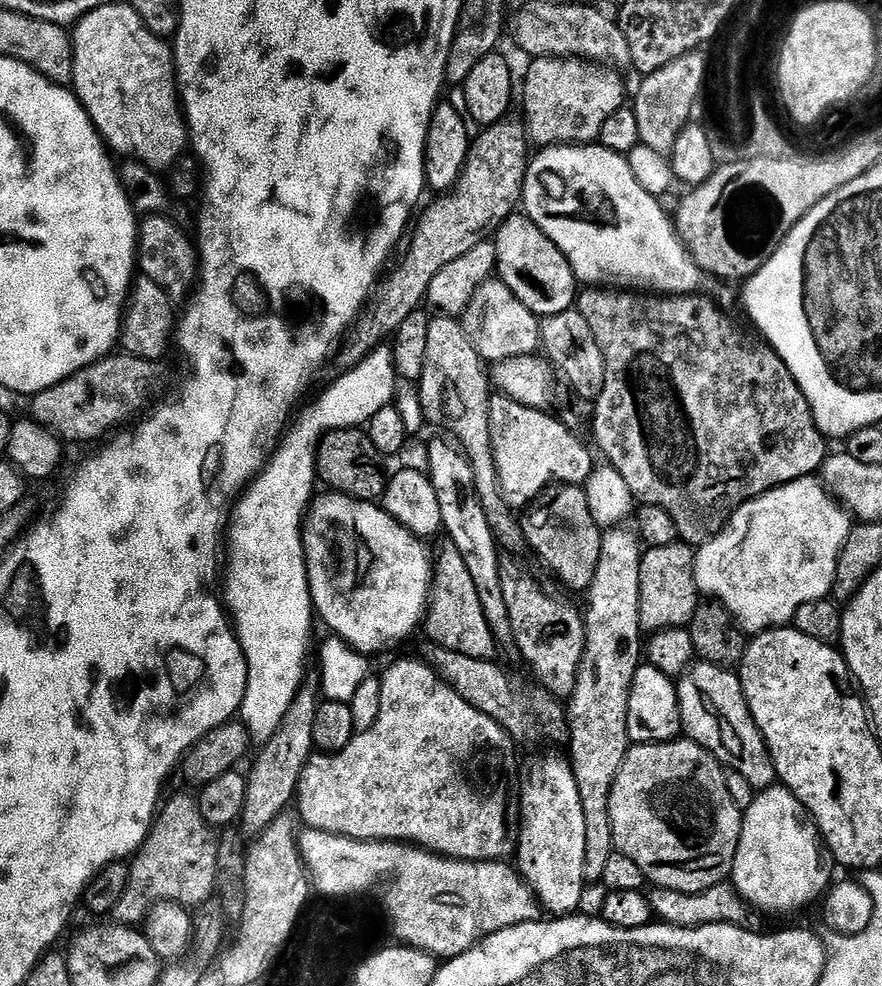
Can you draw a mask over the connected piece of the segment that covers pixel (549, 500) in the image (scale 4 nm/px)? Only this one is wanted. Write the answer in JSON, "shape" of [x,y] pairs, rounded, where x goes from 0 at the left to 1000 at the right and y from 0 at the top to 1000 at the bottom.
{"shape":[[[627,491],[603,508],[596,522],[592,534],[598,555],[617,567],[618,574],[637,591],[659,598],[670,596],[683,562],[685,540],[669,521],[663,496],[656,491]]]}

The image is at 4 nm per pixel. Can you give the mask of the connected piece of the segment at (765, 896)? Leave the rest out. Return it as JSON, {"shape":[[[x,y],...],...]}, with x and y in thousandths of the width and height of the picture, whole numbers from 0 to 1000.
{"shape":[[[876,797],[863,802],[854,815],[842,820],[842,825],[840,853],[837,854],[836,868],[828,887],[828,896],[834,906],[854,922],[863,921],[866,925],[902,925],[925,912],[929,914],[940,904],[946,890],[939,881],[940,873],[932,859],[930,843],[925,841],[925,835],[921,833],[909,813],[905,813],[901,805],[892,799]]]}

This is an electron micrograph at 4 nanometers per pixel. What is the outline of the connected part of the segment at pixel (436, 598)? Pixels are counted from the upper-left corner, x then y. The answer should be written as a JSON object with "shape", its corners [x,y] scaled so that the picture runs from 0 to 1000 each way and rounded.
{"shape":[[[497,564],[493,569],[483,637],[490,640],[489,648],[493,652],[519,663],[528,663],[543,669],[561,666],[565,650],[551,631],[551,623],[542,604],[542,594],[537,594],[537,586],[534,585],[528,570],[517,568],[517,564]]]}

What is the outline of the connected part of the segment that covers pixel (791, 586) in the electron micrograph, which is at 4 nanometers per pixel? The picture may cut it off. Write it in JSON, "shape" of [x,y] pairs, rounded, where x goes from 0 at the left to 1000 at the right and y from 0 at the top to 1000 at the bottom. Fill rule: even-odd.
{"shape":[[[910,483],[908,487],[888,491],[872,499],[865,499],[854,507],[846,507],[825,525],[821,537],[813,544],[805,545],[795,556],[788,557],[785,577],[790,601],[817,613],[845,643],[861,643],[872,641],[874,637],[897,634],[905,615],[909,615],[909,611],[924,609],[927,604],[924,594],[912,592],[907,585],[912,580],[910,560],[916,548],[924,544],[930,548],[939,548],[939,572],[946,574],[968,534],[967,524],[957,512],[949,509],[933,490],[921,483]]]}

